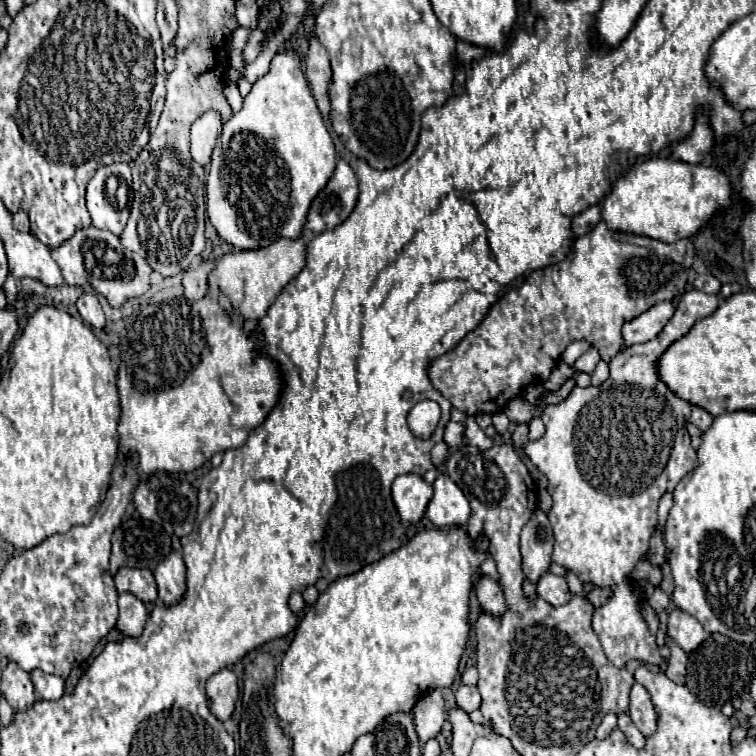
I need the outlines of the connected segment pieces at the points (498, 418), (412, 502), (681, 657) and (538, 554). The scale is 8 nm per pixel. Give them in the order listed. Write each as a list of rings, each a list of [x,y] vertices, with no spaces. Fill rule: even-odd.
[[[496,412],[496,414],[492,416],[492,424],[494,424],[496,432],[504,436],[504,434],[508,432],[508,426],[510,426],[510,420],[508,420],[508,416],[506,416],[504,412]]]
[[[416,474],[398,476],[392,482],[392,500],[396,504],[398,516],[404,522],[416,524],[424,516],[430,498],[432,498],[432,486],[426,484]]]
[[[666,640],[668,648],[670,648],[670,658],[668,658],[668,670],[666,670],[666,676],[670,680],[674,680],[676,684],[685,684],[686,678],[686,665],[687,654],[672,640]]]
[[[536,510],[520,534],[522,572],[526,580],[538,584],[538,580],[548,572],[552,564],[552,548],[554,534],[548,516],[542,510]]]

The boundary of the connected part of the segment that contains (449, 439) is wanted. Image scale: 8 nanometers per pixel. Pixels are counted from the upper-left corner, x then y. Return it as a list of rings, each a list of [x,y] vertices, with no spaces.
[[[448,422],[446,424],[446,432],[444,432],[444,442],[448,444],[448,446],[458,446],[460,442],[464,440],[464,424],[460,424],[460,422]]]

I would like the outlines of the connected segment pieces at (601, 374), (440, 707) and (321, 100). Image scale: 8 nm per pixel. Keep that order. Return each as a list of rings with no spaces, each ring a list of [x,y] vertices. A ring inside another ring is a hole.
[[[600,360],[600,362],[596,364],[596,370],[592,372],[592,384],[594,384],[594,386],[600,386],[608,376],[610,376],[610,374],[608,374],[608,364],[606,364],[604,360]]]
[[[438,688],[424,694],[414,706],[414,724],[422,742],[436,738],[442,724],[448,720],[446,700]]]
[[[310,38],[308,44],[310,46],[306,54],[306,76],[308,76],[310,88],[314,92],[314,98],[318,102],[322,116],[330,120],[330,98],[328,98],[328,86],[332,82],[330,58],[318,38]]]

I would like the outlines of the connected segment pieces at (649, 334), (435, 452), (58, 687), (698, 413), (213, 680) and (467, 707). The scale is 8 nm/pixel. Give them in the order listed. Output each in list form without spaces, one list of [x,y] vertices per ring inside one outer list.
[[[660,302],[660,304],[654,304],[648,312],[642,312],[640,316],[628,320],[622,326],[624,346],[628,348],[632,344],[642,344],[656,338],[658,332],[664,328],[664,324],[672,318],[674,310],[676,308],[672,302]]]
[[[438,442],[434,448],[432,448],[432,462],[434,466],[440,466],[444,464],[448,458],[448,446],[444,442]]]
[[[40,670],[30,672],[38,698],[42,700],[60,700],[64,694],[64,680],[54,674],[44,674]]]
[[[694,406],[692,408],[692,416],[690,416],[690,422],[698,428],[698,430],[702,430],[702,432],[706,432],[710,426],[712,426],[712,416],[706,412],[706,410],[702,410],[702,408],[698,408],[698,406]]]
[[[222,668],[214,676],[210,676],[206,682],[206,696],[208,696],[210,712],[220,722],[226,722],[232,716],[234,704],[238,700],[238,678],[234,676],[234,672]]]
[[[460,686],[460,688],[456,690],[456,702],[458,702],[458,706],[460,706],[464,712],[470,714],[470,712],[474,712],[474,710],[480,708],[482,698],[480,698],[478,688],[474,688],[474,686]]]

